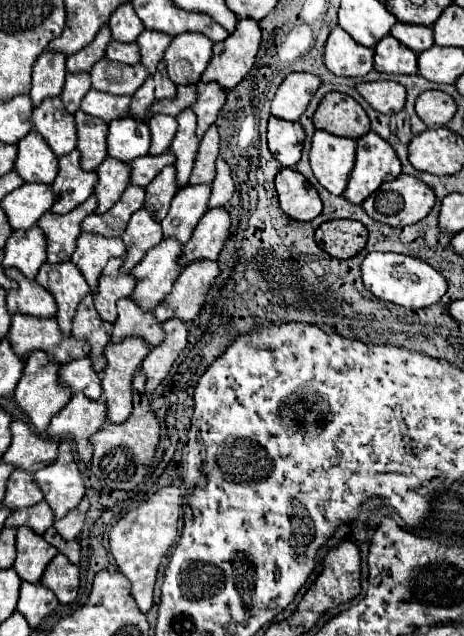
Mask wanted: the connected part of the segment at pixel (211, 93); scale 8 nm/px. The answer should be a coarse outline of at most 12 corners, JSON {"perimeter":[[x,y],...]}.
{"perimeter":[[196,83],[198,139],[216,121],[226,91],[220,85]]}

